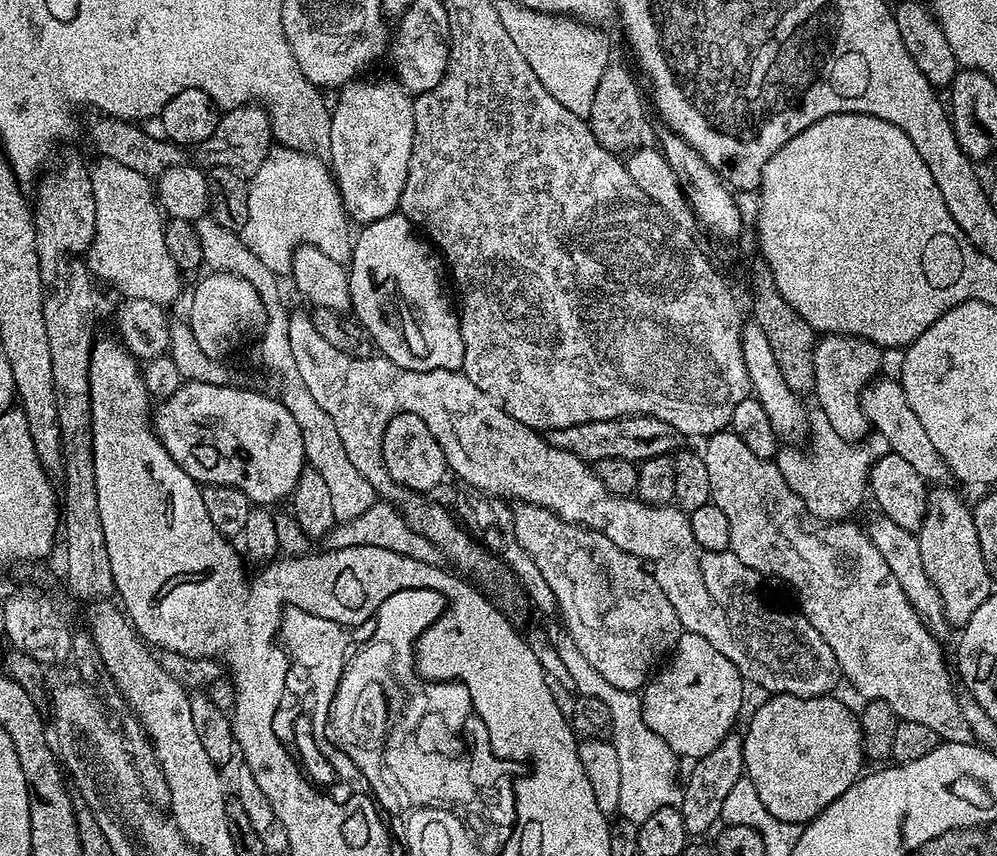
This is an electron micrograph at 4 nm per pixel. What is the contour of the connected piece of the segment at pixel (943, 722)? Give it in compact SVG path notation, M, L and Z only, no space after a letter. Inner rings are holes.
M730 430L714 433L707 437L705 444L708 445L702 448L702 455L710 470L711 503L716 504L718 510L723 510L726 513L726 518L730 518L731 552L739 560L746 562L746 566L750 566L755 572L759 572L761 577L777 576L778 579L785 580L800 595L799 611L804 613L804 617L810 622L810 626L814 626L814 630L818 630L818 634L822 634L822 638L826 638L830 650L834 650L834 656L838 658L843 679L849 680L864 695L865 701L881 700L886 702L901 720L918 722L922 726L927 726L929 730L934 730L934 734L940 736L941 741L950 744L973 743L971 728L966 724L962 710L956 701L957 689L952 688L951 680L954 680L954 676L950 671L949 661L948 664L944 661L944 652L940 649L939 642L932 637L934 635L933 629L916 613L914 606L906 598L906 590L902 590L902 586L898 584L898 578L894 578L890 566L886 564L886 558L878 552L878 546L874 546L874 542L869 538L867 531L861 525L859 528L856 524L808 524L809 509L806 507L803 498L788 485L786 478L780 473L780 469L776 467L772 460L758 458L758 454L751 452L750 446L746 446L746 442L742 442L742 438L738 438Z

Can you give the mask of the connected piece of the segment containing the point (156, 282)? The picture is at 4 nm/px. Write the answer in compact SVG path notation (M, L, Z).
M103 158L97 161L90 168L94 190L94 238L86 253L88 271L97 281L113 284L121 292L121 297L129 300L146 298L146 302L171 306L180 296L182 273L174 258L170 258L170 250L166 250L166 220L157 201L153 181L138 174L138 170L130 170L130 166L122 166L122 162Z

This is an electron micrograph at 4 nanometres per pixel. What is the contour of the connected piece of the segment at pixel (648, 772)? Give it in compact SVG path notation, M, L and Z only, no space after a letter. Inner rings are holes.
M550 620L546 623L548 623L546 638L558 651L561 661L565 663L566 670L570 673L570 678L574 679L574 690L579 695L598 698L610 710L610 739L617 751L618 762L621 764L621 797L618 798L618 814L622 817L625 812L644 812L644 821L646 821L656 810L679 805L683 789L680 781L678 782L678 757L646 724L641 712L642 698L636 692L616 688L604 680L603 676L590 666L590 661L581 653L561 621ZM624 720L632 720L632 732L628 732L628 736L644 736L644 748L640 748L640 740L628 740L628 744L624 744L624 732L620 732L620 728L624 728Z

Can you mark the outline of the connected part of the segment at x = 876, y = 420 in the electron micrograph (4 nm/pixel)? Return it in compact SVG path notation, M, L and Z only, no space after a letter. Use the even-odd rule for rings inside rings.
M877 378L864 389L862 398L862 410L866 414L869 425L873 429L880 431L882 439L888 443L887 447L893 452L897 452L902 458L906 458L906 462L910 462L910 466L914 466L914 470L918 470L918 474L926 482L944 482L949 479L948 464L942 458L942 454L938 454L938 450L934 450L934 442L930 442L930 438L926 435L926 429L922 427L922 422L918 422L918 414L914 414L914 410L910 410L910 406L906 402L906 394L904 388L900 385L899 379L884 380L885 378Z

